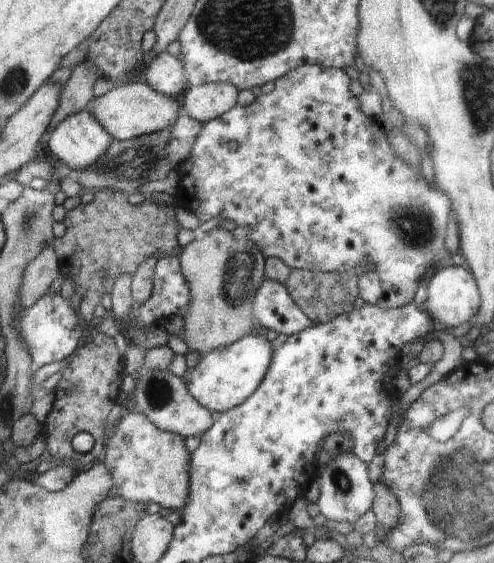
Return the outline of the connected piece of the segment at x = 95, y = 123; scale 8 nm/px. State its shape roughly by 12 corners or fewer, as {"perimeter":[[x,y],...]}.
{"perimeter":[[89,108],[47,144],[74,173],[92,167],[114,137]]}

